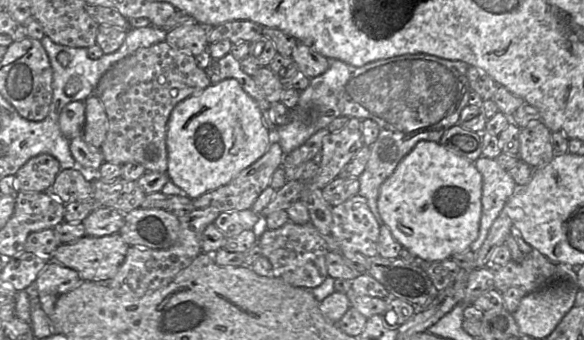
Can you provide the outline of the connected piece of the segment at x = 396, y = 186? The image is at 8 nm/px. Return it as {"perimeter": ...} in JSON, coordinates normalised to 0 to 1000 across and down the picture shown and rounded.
{"perimeter":[[[721,412],[649,553],[646,612],[673,697],[723,768],[771,762],[817,703],[825,518],[812,479],[750,418]]]}

